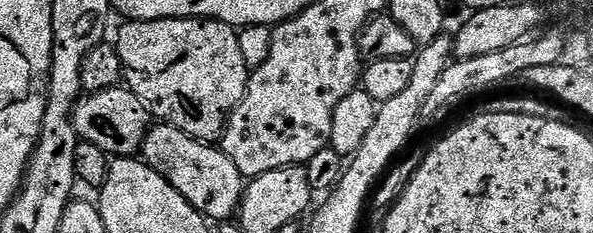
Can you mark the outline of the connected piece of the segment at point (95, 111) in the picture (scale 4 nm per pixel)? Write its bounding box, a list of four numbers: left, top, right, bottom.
[73,85,151,158]

